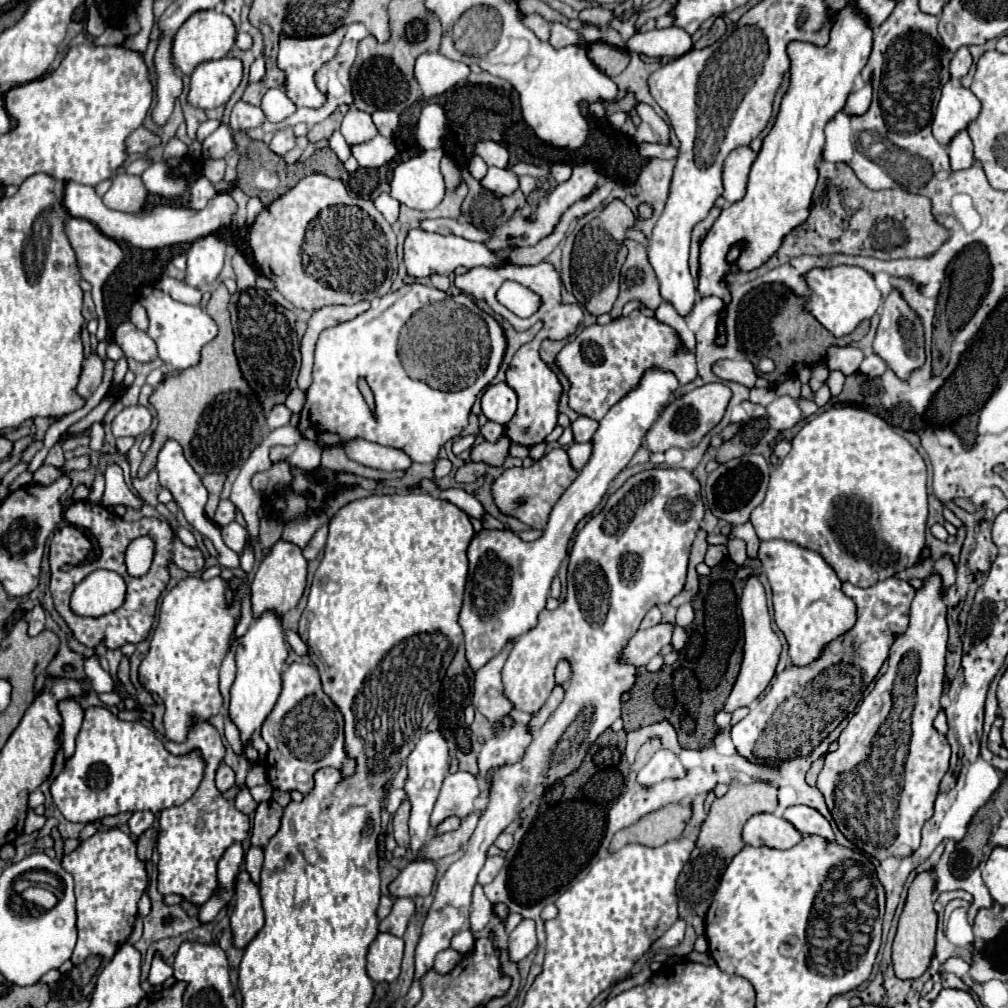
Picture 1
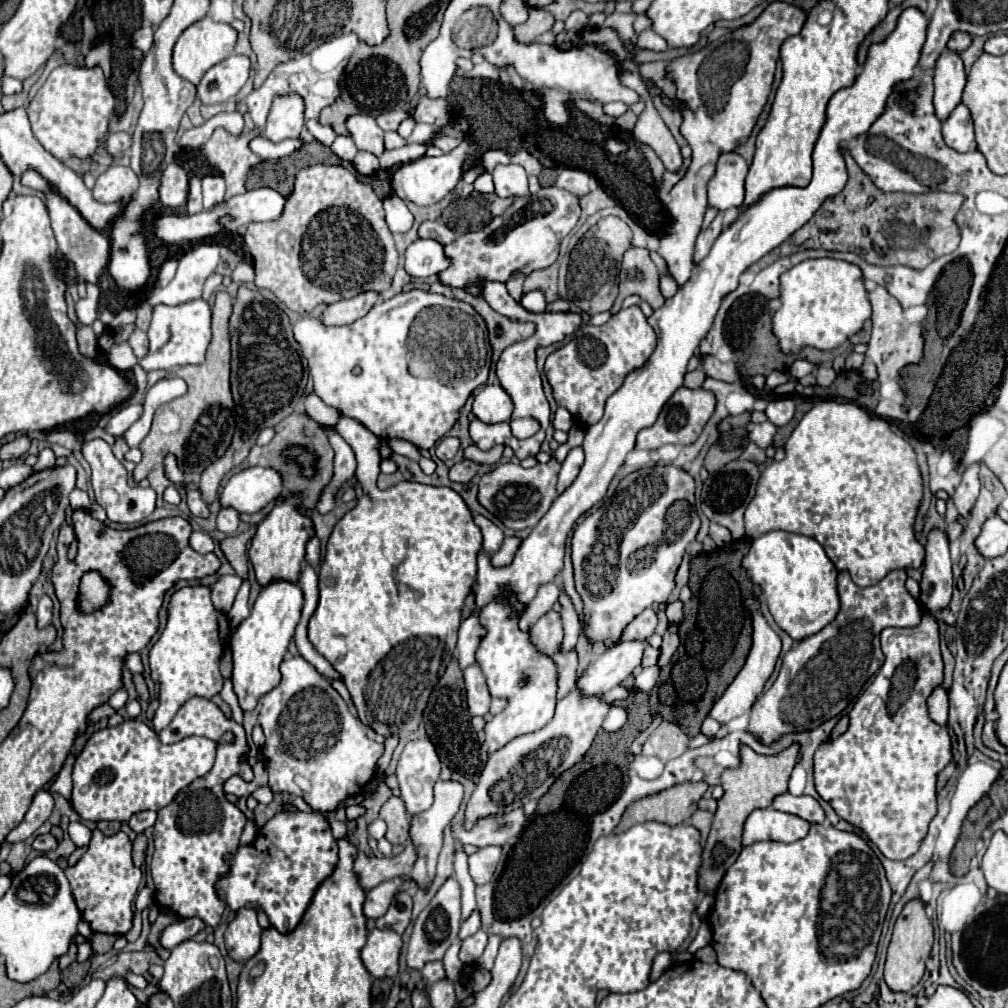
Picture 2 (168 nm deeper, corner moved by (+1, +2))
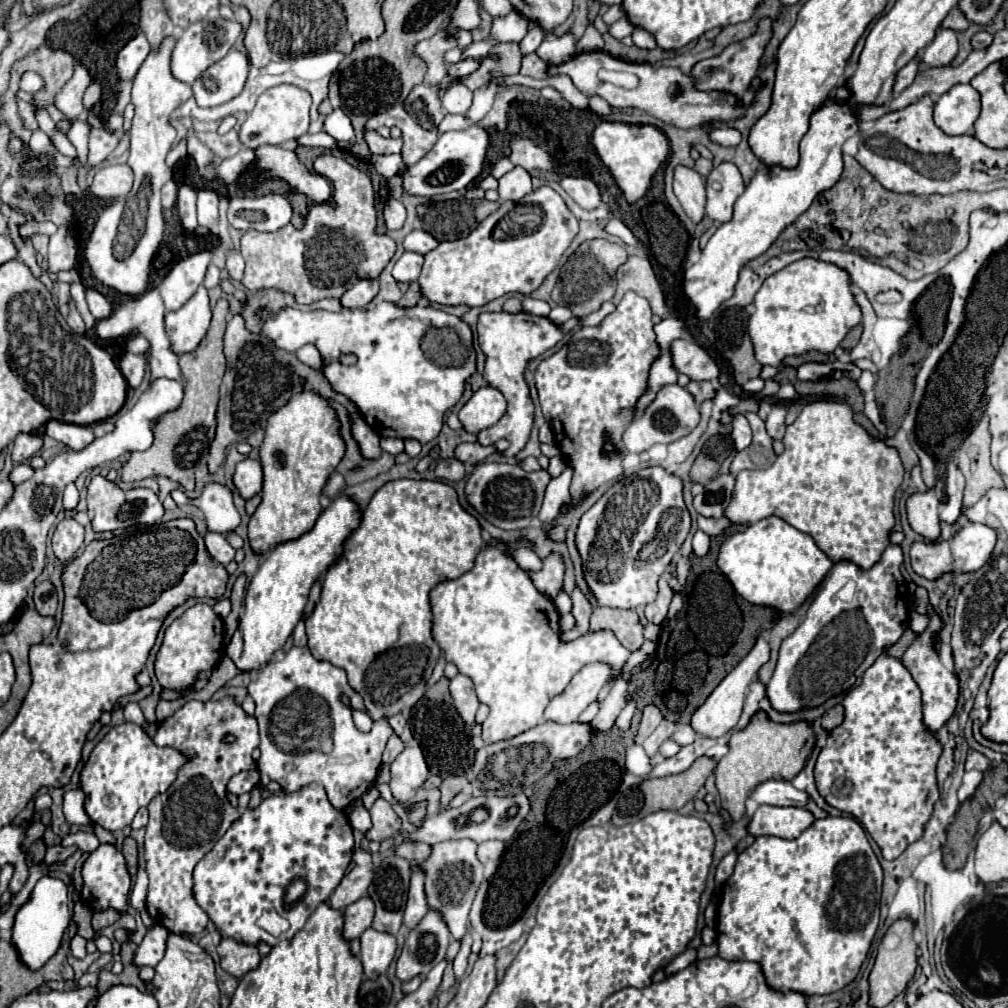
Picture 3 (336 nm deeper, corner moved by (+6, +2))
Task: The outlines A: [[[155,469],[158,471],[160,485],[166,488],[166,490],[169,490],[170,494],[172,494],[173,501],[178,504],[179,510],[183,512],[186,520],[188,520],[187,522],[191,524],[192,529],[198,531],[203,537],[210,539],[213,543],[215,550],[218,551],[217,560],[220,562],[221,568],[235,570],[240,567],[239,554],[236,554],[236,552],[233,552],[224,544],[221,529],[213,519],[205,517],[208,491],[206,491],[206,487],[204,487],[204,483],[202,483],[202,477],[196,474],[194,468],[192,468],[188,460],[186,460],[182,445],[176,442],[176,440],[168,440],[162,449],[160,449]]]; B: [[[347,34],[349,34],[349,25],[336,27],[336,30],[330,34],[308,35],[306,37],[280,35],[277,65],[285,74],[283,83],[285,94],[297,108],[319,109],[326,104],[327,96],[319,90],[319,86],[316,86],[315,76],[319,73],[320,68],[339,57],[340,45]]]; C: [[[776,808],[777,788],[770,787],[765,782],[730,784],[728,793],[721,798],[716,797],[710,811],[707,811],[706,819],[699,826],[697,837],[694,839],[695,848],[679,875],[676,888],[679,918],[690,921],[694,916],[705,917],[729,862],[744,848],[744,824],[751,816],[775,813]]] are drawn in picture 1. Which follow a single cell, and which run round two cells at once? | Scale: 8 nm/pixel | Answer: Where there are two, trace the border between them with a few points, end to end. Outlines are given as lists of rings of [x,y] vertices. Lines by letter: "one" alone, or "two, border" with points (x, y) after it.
A: one
B: one
C: one

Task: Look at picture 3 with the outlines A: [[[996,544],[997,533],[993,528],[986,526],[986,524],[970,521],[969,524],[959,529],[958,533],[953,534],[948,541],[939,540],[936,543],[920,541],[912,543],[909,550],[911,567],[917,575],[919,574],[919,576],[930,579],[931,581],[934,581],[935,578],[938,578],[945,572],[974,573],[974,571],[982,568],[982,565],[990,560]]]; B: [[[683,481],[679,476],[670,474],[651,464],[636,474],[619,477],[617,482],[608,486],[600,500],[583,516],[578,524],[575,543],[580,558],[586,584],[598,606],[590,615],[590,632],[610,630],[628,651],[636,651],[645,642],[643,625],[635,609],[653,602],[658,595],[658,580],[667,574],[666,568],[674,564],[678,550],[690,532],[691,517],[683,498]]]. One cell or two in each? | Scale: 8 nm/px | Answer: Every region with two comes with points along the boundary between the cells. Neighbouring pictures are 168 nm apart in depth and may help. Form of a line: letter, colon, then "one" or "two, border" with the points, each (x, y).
A: one
B: two, border (598, 606), (616, 608), (634, 609)

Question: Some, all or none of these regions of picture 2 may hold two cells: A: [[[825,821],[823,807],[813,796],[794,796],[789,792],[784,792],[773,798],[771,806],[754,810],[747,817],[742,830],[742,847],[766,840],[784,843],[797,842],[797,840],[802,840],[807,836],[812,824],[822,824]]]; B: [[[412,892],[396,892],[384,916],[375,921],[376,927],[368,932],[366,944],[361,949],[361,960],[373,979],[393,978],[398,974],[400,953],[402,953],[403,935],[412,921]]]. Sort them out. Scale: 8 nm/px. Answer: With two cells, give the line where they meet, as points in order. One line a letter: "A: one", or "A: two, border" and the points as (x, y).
A: two, border (770, 806), (781, 811), (794, 813), (811, 825)
B: two, border (376, 927), (381, 929), (390, 927), (402, 936)

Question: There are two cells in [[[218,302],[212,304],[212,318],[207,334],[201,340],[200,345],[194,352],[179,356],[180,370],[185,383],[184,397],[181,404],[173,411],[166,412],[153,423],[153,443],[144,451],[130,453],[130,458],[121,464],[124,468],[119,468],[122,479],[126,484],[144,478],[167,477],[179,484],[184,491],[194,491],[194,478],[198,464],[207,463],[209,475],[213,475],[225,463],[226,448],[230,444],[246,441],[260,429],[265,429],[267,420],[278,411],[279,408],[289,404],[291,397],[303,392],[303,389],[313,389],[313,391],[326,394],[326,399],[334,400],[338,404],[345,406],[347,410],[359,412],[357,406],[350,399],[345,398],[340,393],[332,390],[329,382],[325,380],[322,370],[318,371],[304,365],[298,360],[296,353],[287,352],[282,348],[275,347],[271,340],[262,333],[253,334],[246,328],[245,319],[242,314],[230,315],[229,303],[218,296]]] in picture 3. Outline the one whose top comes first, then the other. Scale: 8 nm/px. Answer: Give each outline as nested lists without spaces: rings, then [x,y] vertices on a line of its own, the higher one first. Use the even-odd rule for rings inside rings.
[[[218,296],[218,302],[212,304],[212,318],[207,334],[194,352],[179,356],[180,370],[185,383],[184,397],[181,404],[173,411],[166,412],[153,423],[153,443],[144,451],[130,453],[130,458],[119,468],[126,484],[144,478],[167,477],[179,484],[184,491],[194,491],[194,478],[198,464],[204,462],[210,445],[215,438],[219,391],[227,368],[223,351],[223,336],[230,316],[229,303]]]
[[[240,313],[230,315],[227,319],[223,336],[223,351],[227,368],[219,391],[215,438],[205,458],[209,475],[217,472],[225,463],[226,448],[230,444],[246,441],[246,438],[258,430],[265,429],[268,418],[279,408],[289,404],[291,397],[303,392],[303,389],[322,392],[322,396],[326,394],[326,399],[330,398],[330,400],[342,404],[349,411],[359,412],[350,399],[332,390],[321,369],[316,371],[305,366],[298,360],[296,353],[275,347],[275,344],[271,343],[271,340],[262,333],[250,332]]]

